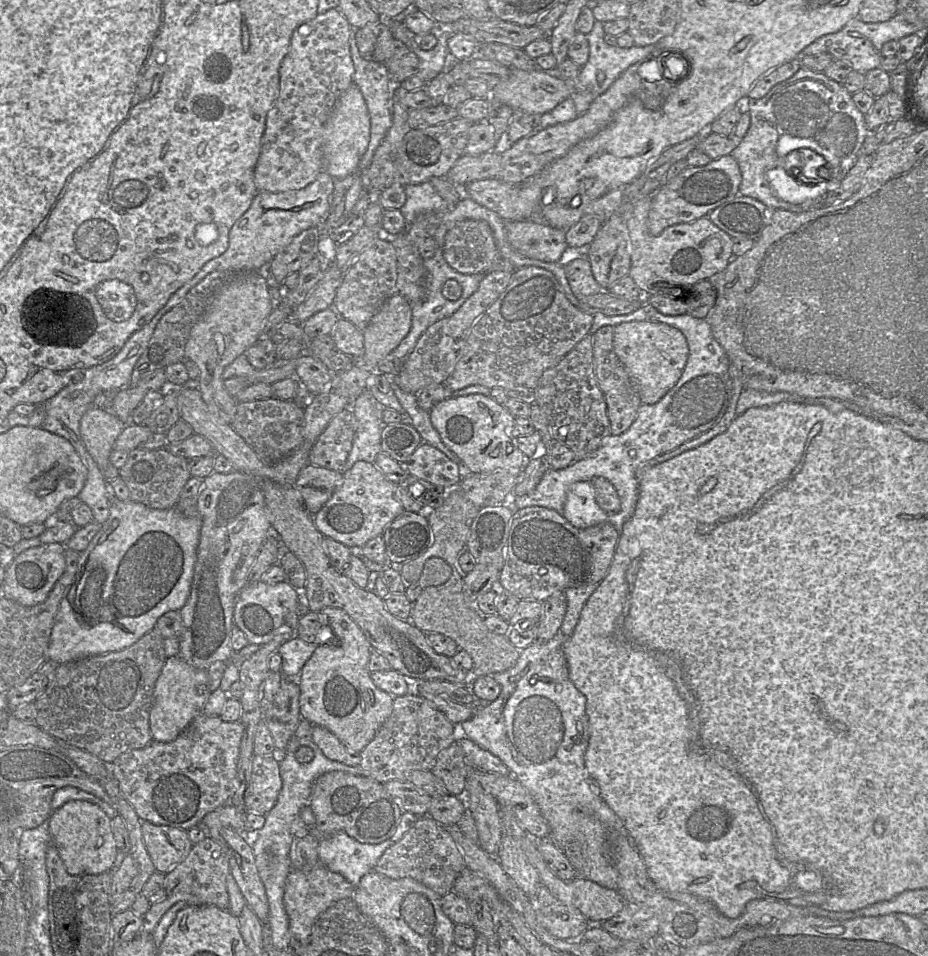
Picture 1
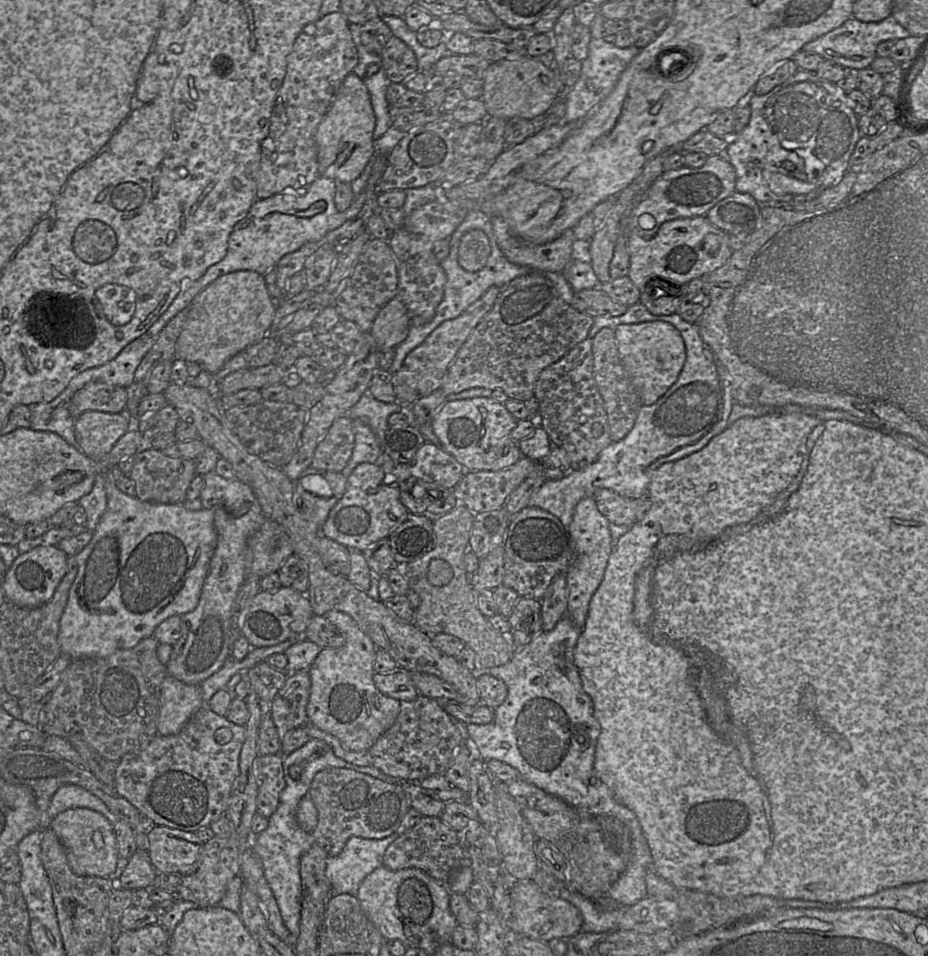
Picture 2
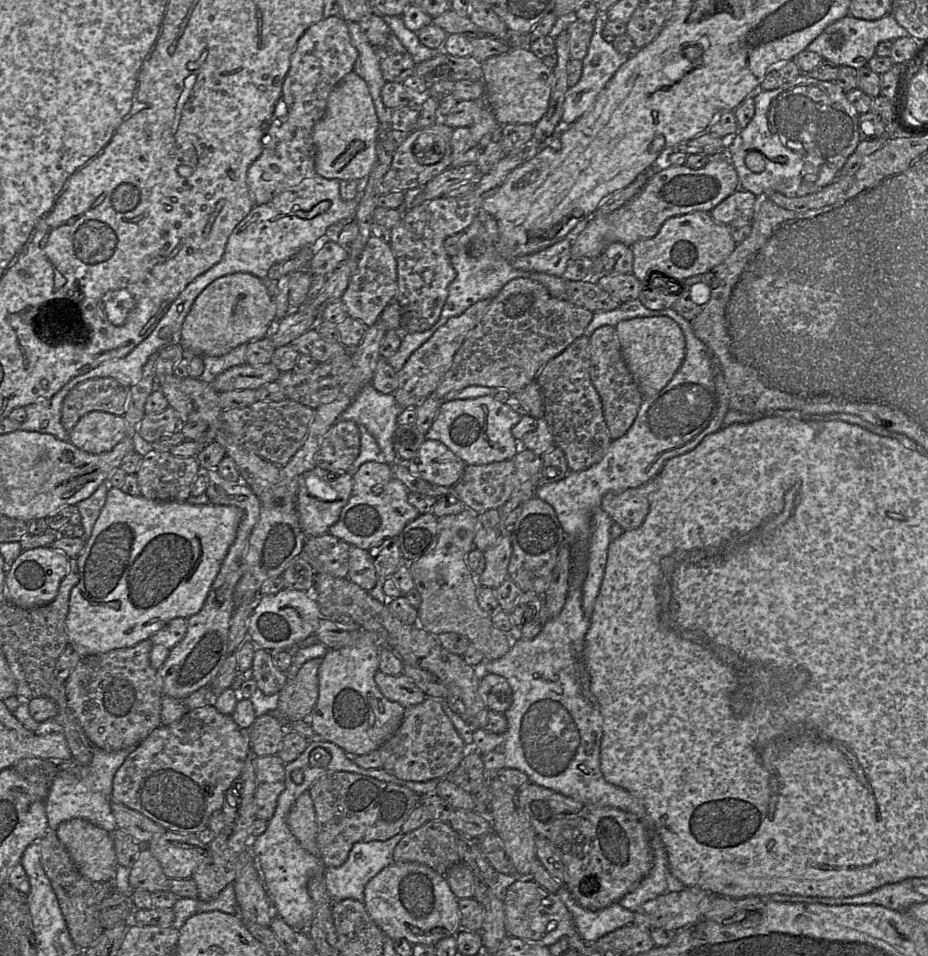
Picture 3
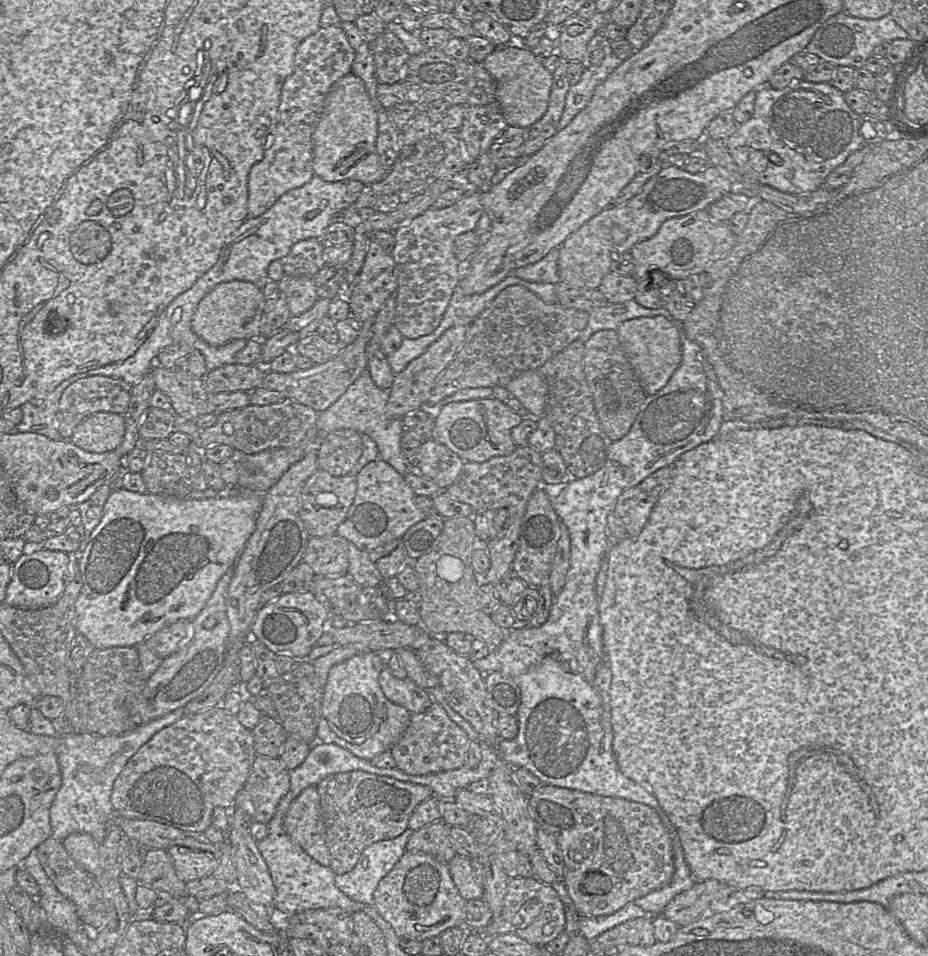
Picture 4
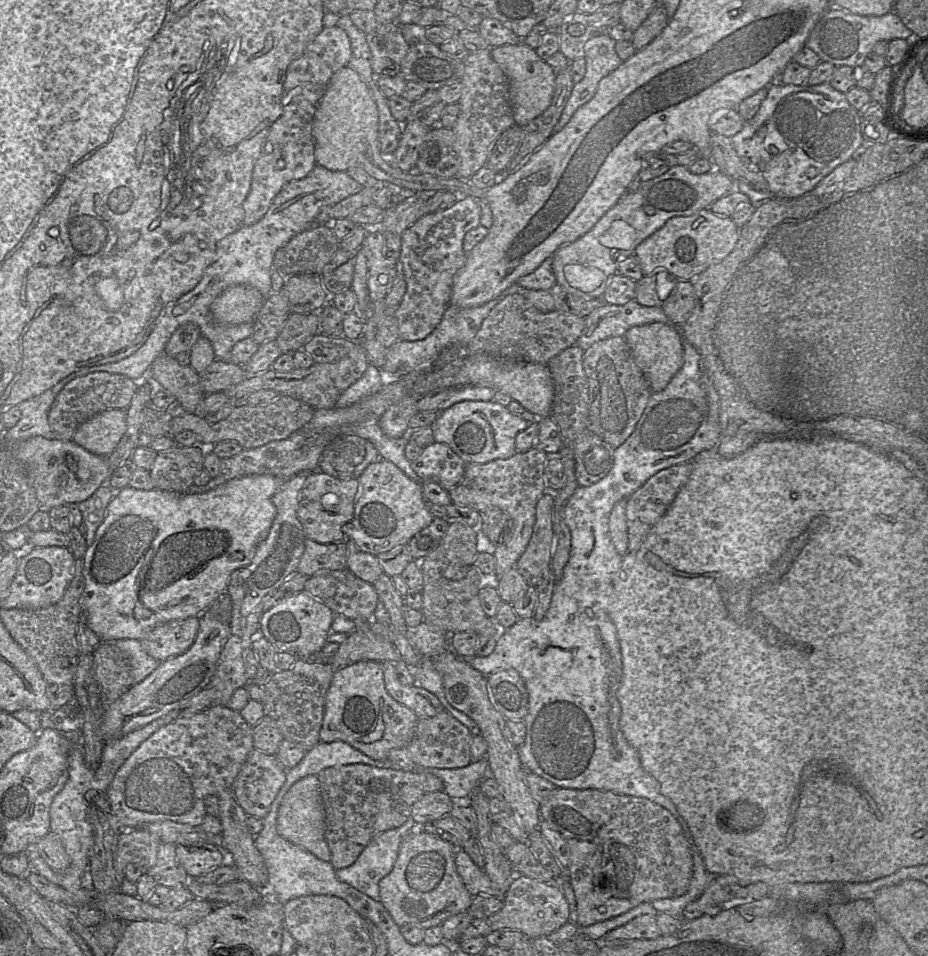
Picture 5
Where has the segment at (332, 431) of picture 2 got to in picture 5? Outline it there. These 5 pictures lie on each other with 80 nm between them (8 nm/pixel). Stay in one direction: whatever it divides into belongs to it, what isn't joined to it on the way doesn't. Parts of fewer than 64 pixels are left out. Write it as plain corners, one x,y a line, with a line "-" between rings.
353,434
333,436
321,454
319,470
339,479
352,478
355,467
365,456
365,441

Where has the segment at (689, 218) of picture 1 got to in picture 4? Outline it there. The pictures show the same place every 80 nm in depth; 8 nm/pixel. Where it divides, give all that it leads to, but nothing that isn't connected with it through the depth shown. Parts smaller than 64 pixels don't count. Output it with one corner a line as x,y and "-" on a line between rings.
664,165
637,195
620,206
602,210
564,240
558,257
561,281
578,288
598,289
604,276
610,273
612,254
630,252
635,244
654,236
667,219
707,210
712,203
731,193
732,183
723,170
713,165
698,173

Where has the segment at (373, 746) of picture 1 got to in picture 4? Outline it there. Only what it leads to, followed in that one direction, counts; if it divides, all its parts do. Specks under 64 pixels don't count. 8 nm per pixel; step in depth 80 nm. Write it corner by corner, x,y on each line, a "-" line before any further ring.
434,701
424,712
411,714
405,733
390,752
395,768
406,774
427,775
464,767
470,742
466,732

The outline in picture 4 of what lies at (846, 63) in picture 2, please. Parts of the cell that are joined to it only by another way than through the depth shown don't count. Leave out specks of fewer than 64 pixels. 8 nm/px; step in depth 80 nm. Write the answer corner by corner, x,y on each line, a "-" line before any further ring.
841,11
822,24
805,50
836,67
848,66
858,69
865,66
865,62
873,55
878,45
907,38
908,33
895,22
890,14
879,19
860,19

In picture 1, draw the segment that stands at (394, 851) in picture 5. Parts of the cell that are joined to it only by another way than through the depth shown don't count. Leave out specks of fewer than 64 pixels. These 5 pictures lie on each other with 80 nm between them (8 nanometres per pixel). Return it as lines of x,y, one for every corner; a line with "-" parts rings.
340,831
321,839
318,856
326,868
341,874
356,887
365,874
373,871
384,851
391,845
391,838
378,844
367,844

